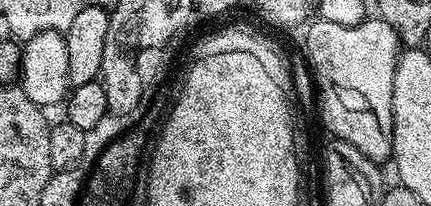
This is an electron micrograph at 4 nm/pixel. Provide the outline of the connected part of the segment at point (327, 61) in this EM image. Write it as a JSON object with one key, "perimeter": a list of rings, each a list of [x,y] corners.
{"perimeter":[[[379,17],[365,18],[364,22],[358,25],[350,25],[343,27],[342,25],[334,25],[331,21],[317,18],[315,21],[307,24],[308,36],[304,39],[304,51],[308,54],[308,63],[312,66],[310,70],[311,78],[314,80],[314,87],[317,91],[320,90],[320,99],[318,98],[318,115],[328,126],[328,131],[341,143],[349,143],[354,145],[354,149],[358,149],[358,153],[362,153],[365,159],[370,160],[377,165],[383,164],[383,159],[386,161],[392,159],[392,94],[394,93],[394,73],[396,72],[396,61],[402,54],[402,44],[400,39],[394,33],[394,29],[390,29],[390,25],[386,25],[384,20]]]}

